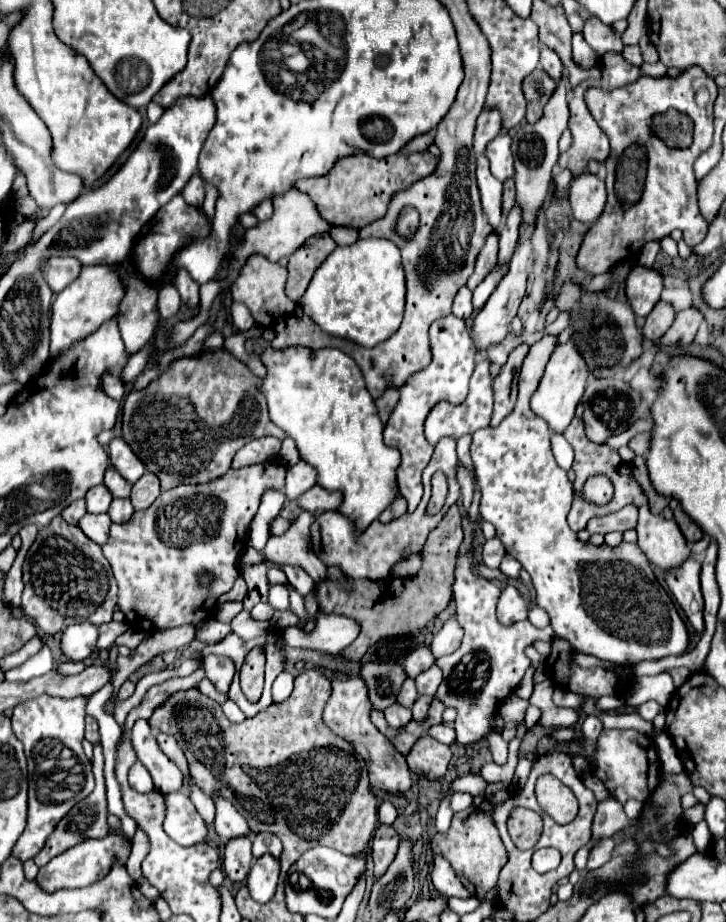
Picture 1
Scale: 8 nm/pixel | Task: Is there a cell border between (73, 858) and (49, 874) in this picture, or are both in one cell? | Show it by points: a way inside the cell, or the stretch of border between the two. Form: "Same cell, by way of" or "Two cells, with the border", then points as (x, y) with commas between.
Same cell, by way of (48, 871)

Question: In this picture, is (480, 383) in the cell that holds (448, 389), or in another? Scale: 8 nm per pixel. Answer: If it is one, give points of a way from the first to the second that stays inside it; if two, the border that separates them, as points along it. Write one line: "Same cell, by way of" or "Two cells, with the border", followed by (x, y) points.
Two cells, with the border (427, 440), (424, 435), (424, 425), (433, 406), (442, 401), (454, 405), (465, 401), (465, 398), (468, 396), (470, 377), (475, 369), (478, 356)

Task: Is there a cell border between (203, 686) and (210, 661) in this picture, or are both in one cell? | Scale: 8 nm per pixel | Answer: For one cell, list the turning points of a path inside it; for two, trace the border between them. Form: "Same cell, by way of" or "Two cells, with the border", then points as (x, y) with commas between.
Two cells, with the border (205, 677), (207, 677), (215, 685), (215, 688), (221, 694), (227, 695)

